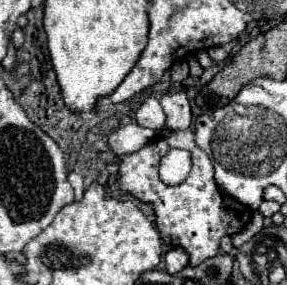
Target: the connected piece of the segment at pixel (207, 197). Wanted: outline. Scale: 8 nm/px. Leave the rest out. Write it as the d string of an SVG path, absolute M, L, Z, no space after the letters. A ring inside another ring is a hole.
M193 129L171 131L169 135L157 135L153 141L149 141L139 151L135 151L131 155L123 155L119 159L117 185L123 193L133 195L135 199L139 199L147 205L151 203L153 213L155 213L157 231L161 233L163 241L169 247L181 247L189 255L191 267L197 267L199 263L203 263L209 257L215 257L219 253L221 239L225 235L241 233L241 229L251 221L251 215L253 215L253 211L249 207L237 203L235 199L231 199L229 195L225 195L219 189L219 185L215 183L213 163L207 157L207 153L195 145ZM173 147L191 151L193 167L191 167L189 177L181 185L167 187L159 181L157 171L159 171L161 157Z

